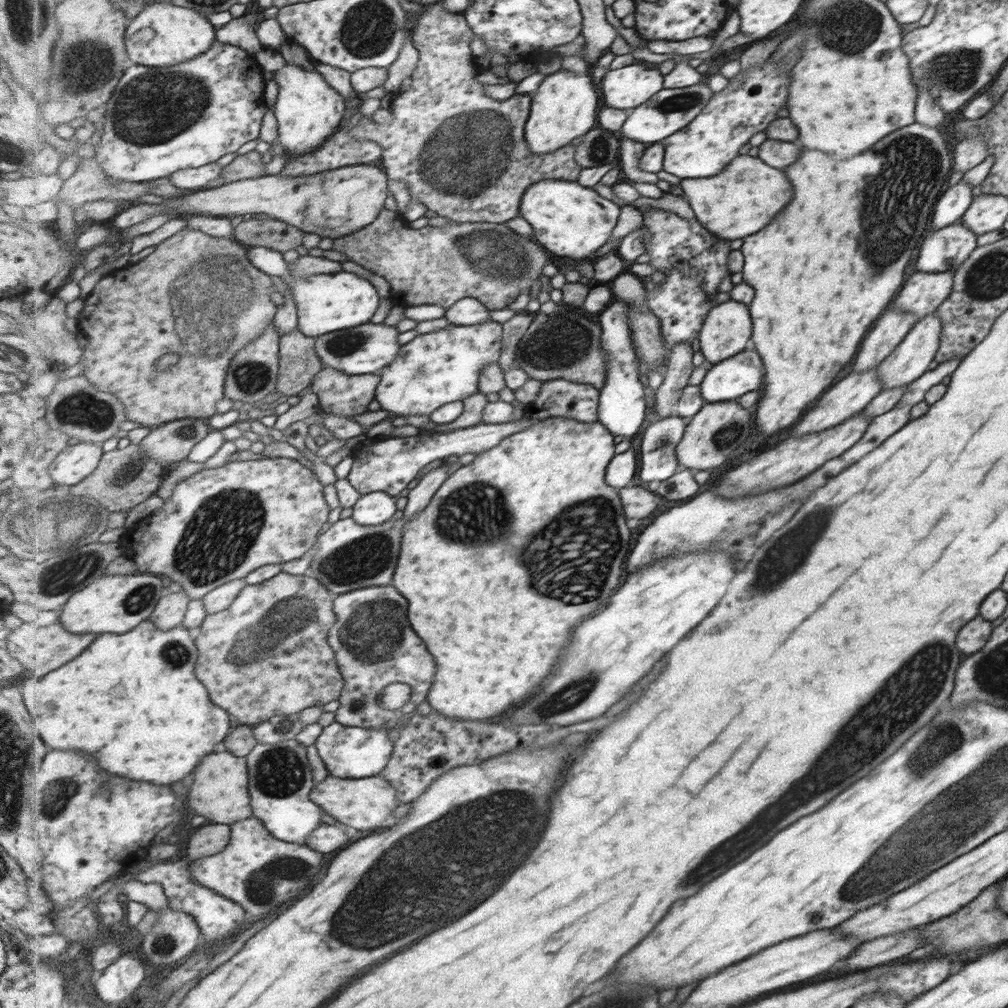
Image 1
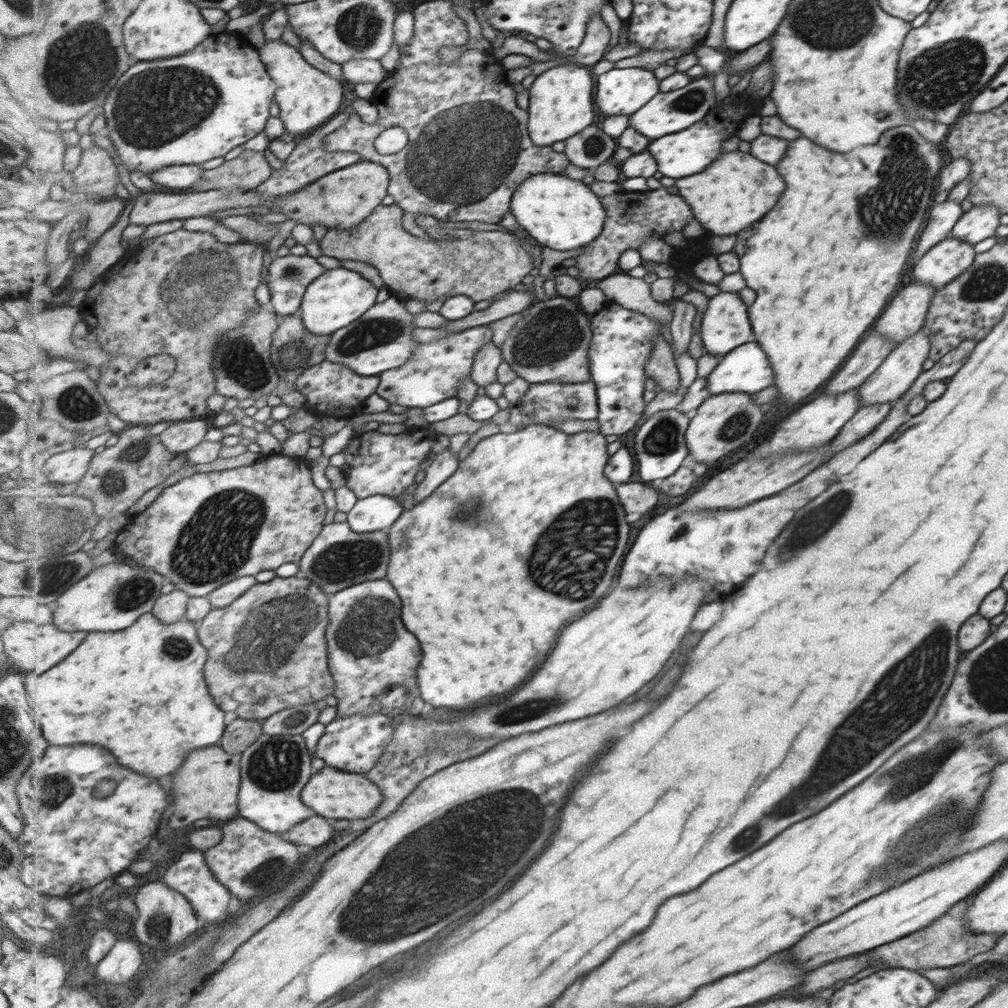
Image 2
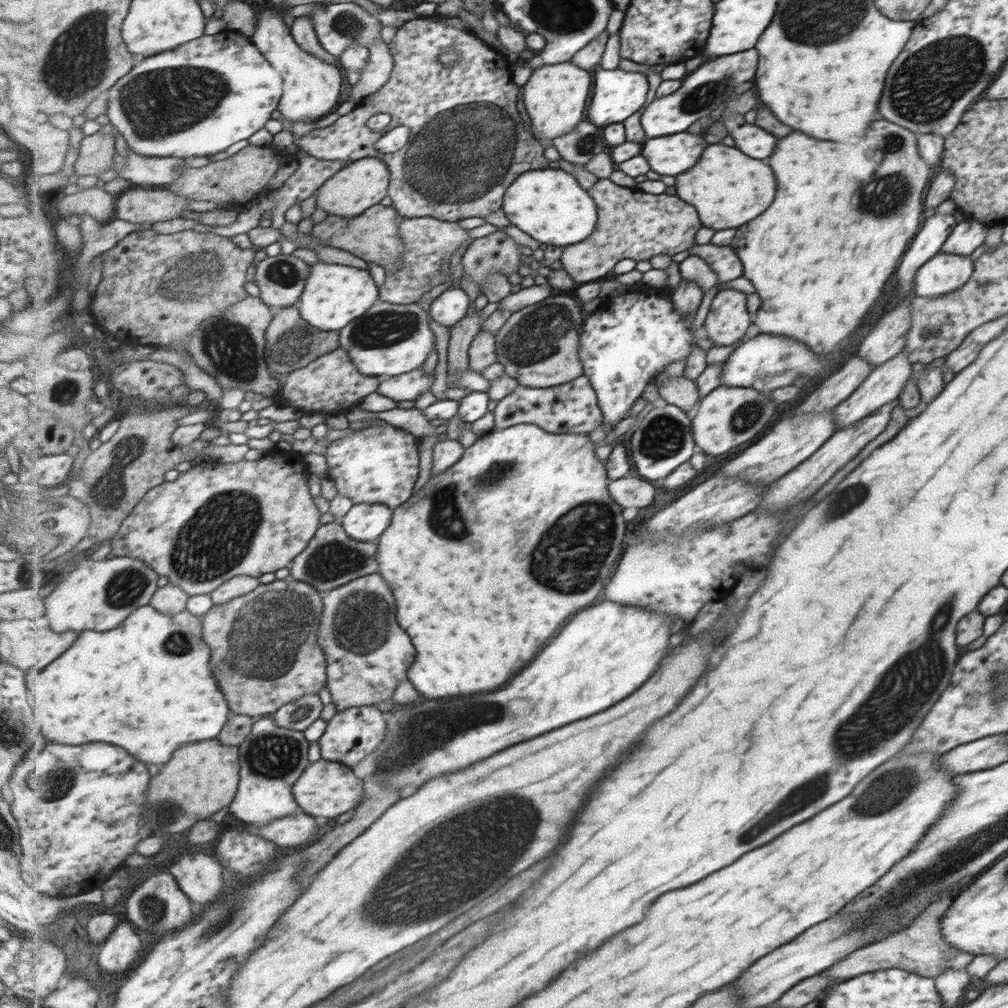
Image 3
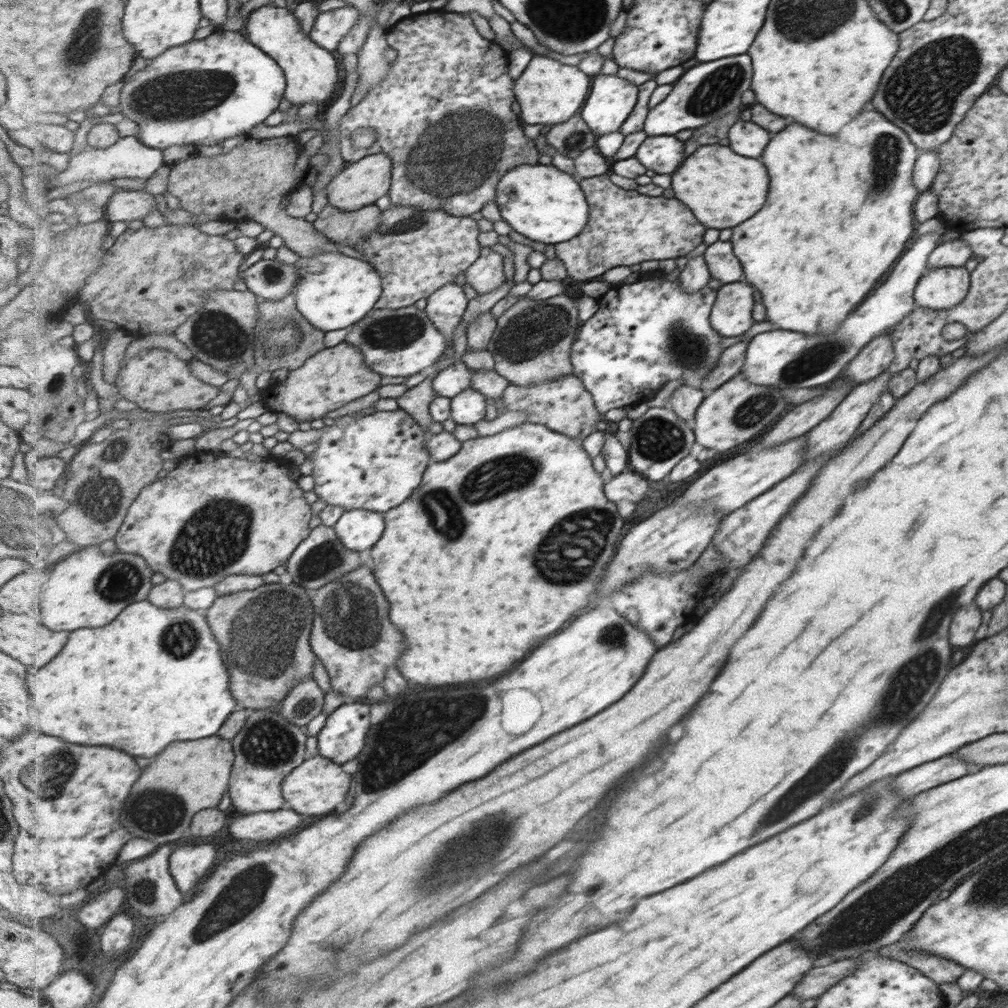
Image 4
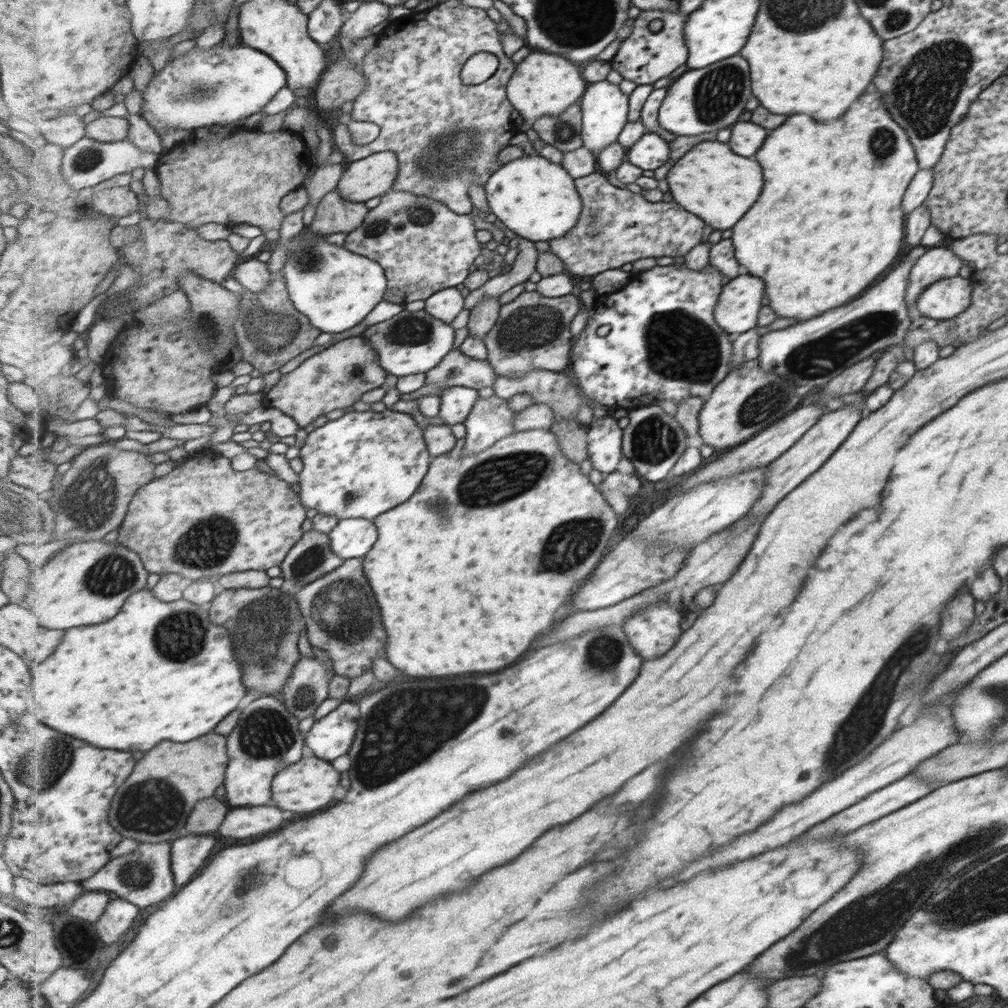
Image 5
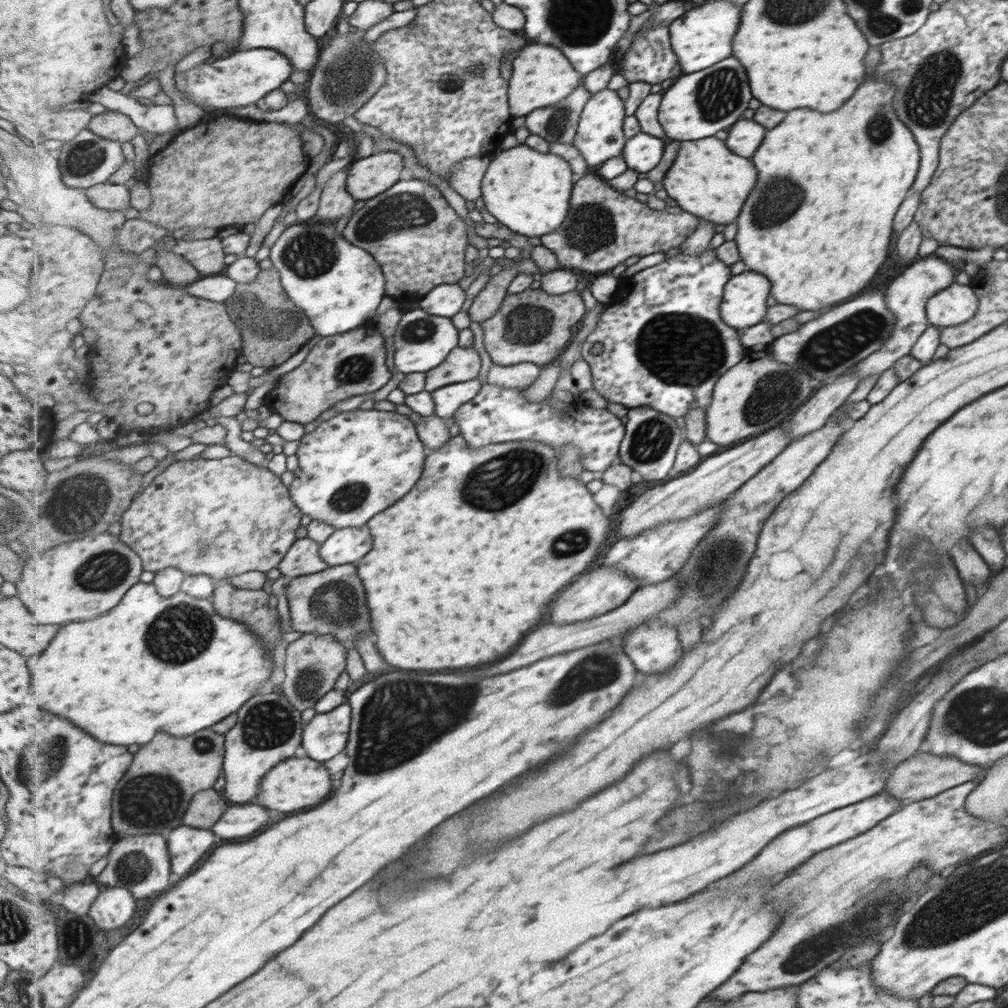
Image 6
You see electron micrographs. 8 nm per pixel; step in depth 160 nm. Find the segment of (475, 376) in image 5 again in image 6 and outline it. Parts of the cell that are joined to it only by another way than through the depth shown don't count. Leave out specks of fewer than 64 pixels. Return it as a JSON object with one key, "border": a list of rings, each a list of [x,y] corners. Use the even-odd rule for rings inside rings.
{"border":[[[457,347],[445,362],[426,372],[425,391],[433,392],[443,386],[475,380],[481,372],[481,356],[473,347]]]}

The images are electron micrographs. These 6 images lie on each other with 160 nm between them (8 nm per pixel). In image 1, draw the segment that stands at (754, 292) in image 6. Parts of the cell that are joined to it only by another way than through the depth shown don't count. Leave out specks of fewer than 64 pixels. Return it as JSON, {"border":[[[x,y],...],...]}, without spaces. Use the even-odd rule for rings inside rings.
{"border":[[[730,299],[706,314],[698,338],[705,362],[712,365],[741,353],[751,332],[749,315],[745,303]]]}

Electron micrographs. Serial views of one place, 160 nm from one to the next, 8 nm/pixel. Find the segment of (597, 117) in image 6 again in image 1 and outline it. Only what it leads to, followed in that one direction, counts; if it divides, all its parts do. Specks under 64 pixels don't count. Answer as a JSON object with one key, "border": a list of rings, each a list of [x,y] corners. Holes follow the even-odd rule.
{"border":[[[636,62],[625,68],[610,70],[600,83],[604,104],[628,112],[649,101],[663,90],[665,76],[659,69],[649,69]]]}

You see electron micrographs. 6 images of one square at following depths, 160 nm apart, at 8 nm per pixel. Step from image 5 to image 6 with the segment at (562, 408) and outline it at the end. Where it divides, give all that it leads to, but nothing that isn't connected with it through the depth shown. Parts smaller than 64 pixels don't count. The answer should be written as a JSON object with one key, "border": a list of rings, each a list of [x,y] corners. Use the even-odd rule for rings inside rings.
{"border":[[[522,362],[513,366],[492,363],[487,382],[505,388],[527,390],[535,381],[539,380],[541,372],[543,372],[542,367],[532,362]]]}

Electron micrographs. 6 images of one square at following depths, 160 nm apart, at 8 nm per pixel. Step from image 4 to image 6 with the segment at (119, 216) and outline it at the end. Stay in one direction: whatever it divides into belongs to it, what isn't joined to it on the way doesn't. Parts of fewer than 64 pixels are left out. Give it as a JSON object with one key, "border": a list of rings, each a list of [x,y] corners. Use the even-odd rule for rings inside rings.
{"border":[[[101,183],[86,189],[86,193],[97,208],[127,212],[132,207],[130,185]]]}

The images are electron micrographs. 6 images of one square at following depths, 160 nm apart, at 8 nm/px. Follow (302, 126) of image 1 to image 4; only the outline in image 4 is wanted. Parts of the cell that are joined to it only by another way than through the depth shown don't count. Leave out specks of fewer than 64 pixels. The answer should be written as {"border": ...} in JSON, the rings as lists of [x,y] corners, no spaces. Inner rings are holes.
{"border":[[[263,5],[249,14],[244,33],[260,50],[274,58],[286,74],[286,98],[291,104],[328,102],[339,84],[339,68],[335,56],[302,29],[302,23],[286,7]]]}

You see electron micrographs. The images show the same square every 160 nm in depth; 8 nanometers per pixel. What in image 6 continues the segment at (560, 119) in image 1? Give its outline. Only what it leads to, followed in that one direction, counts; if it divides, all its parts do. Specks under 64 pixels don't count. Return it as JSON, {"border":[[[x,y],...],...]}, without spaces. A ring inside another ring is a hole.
{"border":[[[537,42],[525,45],[512,60],[511,117],[526,117],[534,110],[557,105],[565,101],[575,89],[583,84],[584,76],[574,67],[559,47]]]}

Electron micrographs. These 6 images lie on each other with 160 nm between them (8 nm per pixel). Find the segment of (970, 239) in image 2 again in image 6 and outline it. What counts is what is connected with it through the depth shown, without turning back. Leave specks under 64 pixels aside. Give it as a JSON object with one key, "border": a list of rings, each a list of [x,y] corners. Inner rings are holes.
{"border":[[[933,255],[916,258],[915,261],[904,268],[901,276],[893,279],[885,290],[886,306],[890,308],[891,313],[896,318],[893,333],[890,334],[890,338],[881,348],[874,350],[869,356],[854,364],[849,372],[859,376],[859,380],[881,375],[885,370],[892,369],[899,358],[909,354],[914,342],[930,327],[929,320],[926,318],[926,306],[929,300],[940,290],[946,289],[954,283],[951,266]]]}

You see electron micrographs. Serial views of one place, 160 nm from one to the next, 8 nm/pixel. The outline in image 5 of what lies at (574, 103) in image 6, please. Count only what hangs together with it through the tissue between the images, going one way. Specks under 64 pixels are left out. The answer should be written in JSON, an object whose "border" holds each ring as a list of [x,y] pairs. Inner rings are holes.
{"border":[[[581,101],[571,105],[562,115],[539,118],[534,130],[538,136],[563,152],[571,152],[585,146],[582,139]]]}

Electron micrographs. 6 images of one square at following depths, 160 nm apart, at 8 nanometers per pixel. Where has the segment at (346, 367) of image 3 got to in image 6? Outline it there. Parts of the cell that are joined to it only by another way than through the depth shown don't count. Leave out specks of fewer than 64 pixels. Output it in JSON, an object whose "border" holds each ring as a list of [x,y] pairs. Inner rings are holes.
{"border":[[[373,328],[350,330],[339,336],[329,336],[319,341],[307,355],[301,366],[295,368],[281,379],[277,388],[279,415],[283,418],[295,416],[301,424],[309,424],[315,418],[323,417],[338,402],[347,398],[372,394],[383,388],[394,373],[387,366],[387,348],[383,334]]]}

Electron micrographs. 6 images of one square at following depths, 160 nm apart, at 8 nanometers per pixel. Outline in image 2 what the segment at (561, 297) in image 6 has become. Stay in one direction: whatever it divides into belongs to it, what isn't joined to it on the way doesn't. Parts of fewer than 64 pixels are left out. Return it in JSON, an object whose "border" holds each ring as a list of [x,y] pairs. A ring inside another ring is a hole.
{"border":[[[553,298],[549,302],[537,300],[527,311],[523,312],[523,318],[511,330],[507,340],[502,346],[502,355],[515,370],[520,378],[530,384],[557,382],[563,384],[584,383],[593,380],[590,366],[590,344],[594,337],[594,331],[589,326],[589,316],[585,314],[580,304],[575,300],[565,298]]]}

